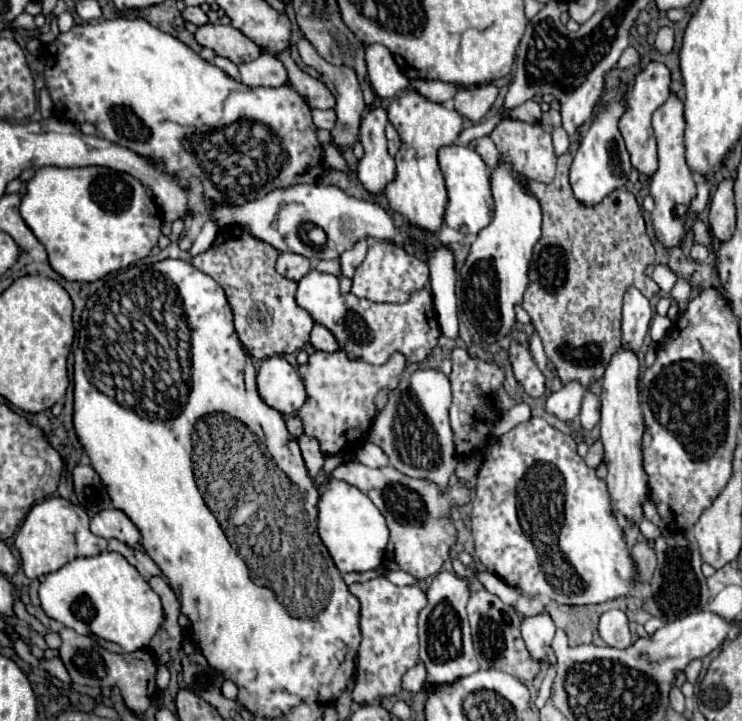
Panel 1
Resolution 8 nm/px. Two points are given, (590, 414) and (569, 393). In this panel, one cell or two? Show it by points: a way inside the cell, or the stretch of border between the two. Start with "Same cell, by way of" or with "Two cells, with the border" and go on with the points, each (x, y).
Two cells, with the border (577, 420), (581, 410), (582, 400), (586, 395), (587, 389)

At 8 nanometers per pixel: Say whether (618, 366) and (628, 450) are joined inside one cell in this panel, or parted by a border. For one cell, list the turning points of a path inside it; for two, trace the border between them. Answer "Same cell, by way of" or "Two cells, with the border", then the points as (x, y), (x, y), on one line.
Same cell, by way of (623, 408)

